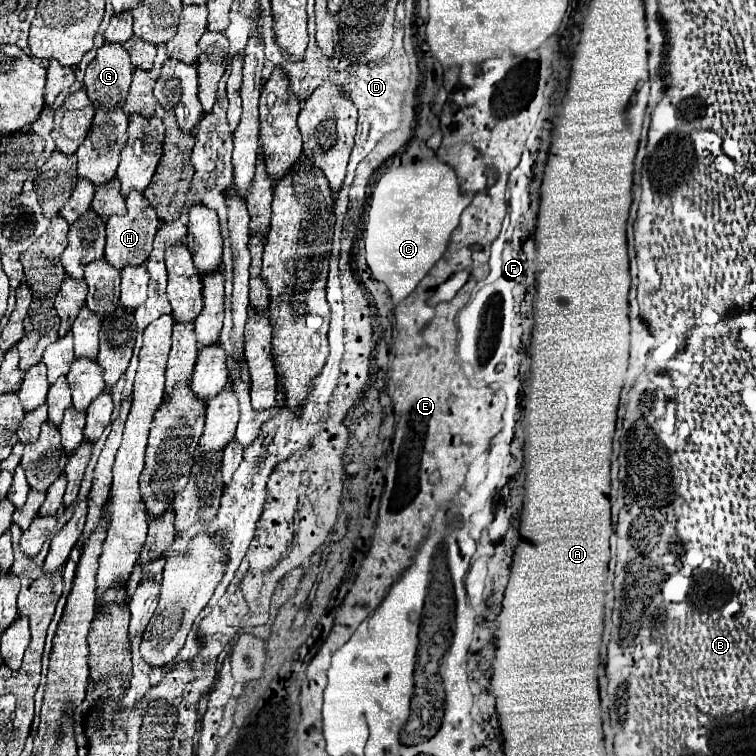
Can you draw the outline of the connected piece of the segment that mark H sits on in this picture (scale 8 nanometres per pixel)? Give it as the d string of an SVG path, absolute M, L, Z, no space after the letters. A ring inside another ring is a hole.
M137 190L129 192L125 202L127 202L127 214L125 216L111 216L107 220L105 260L109 260L109 264L113 264L119 270L125 268L125 264L143 264L149 258L149 254L153 250L155 232L161 224L155 210L151 208L151 204L147 202L147 198L141 192L137 192Z

